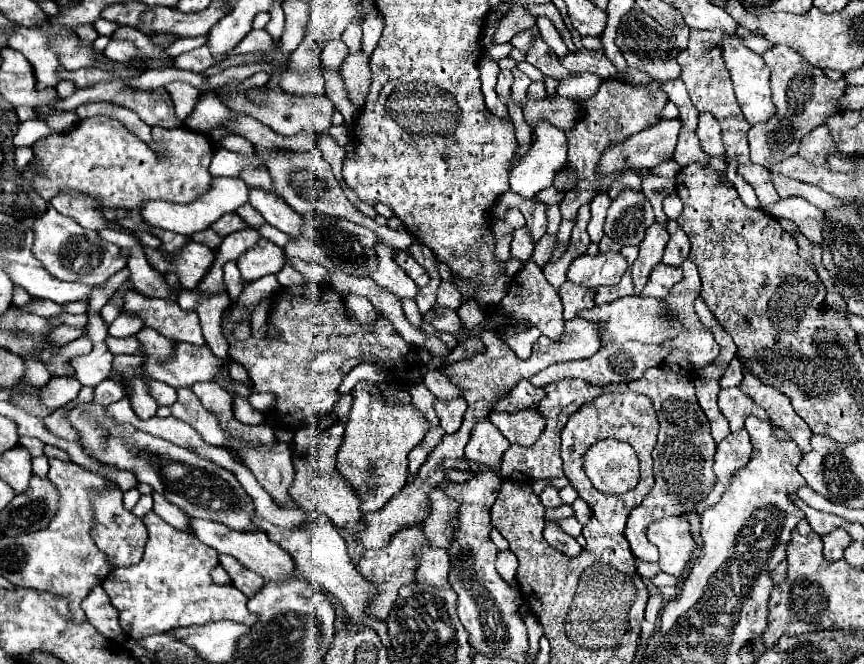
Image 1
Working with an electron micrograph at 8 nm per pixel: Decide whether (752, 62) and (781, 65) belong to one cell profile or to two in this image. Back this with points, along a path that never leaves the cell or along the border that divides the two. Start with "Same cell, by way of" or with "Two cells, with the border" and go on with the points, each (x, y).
Two cells, with the border (750, 127), (767, 121), (775, 113), (775, 105), (771, 100), (771, 69), (766, 65), (762, 55)

